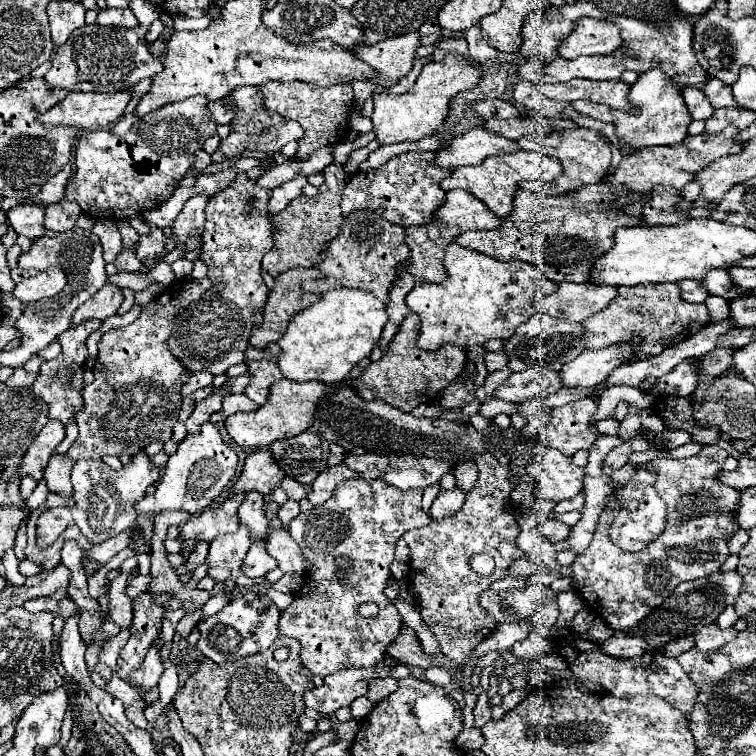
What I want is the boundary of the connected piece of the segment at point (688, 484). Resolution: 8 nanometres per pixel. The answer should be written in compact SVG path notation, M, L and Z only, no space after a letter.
M702 446L702 450L696 456L682 458L682 460L654 460L650 466L656 468L656 482L654 488L658 496L668 504L668 524L666 530L656 538L656 542L650 542L644 550L640 552L626 552L618 546L612 544L608 538L606 530L612 524L612 520L618 514L618 500L612 496L608 506L604 508L600 522L596 526L594 538L590 546L586 548L584 554L580 554L574 564L570 566L574 576L572 576L572 586L578 592L578 596L586 602L586 608L596 614L598 618L606 620L612 630L616 632L626 632L634 628L642 618L646 618L672 590L686 580L696 580L702 576L710 576L712 572L718 572L720 566L726 562L730 556L728 550L728 540L736 532L736 526L732 526L732 510L736 510L736 502L740 498L738 490L732 490L730 486L720 486L716 482L716 474L720 474L724 460L728 458L728 452L720 446Z

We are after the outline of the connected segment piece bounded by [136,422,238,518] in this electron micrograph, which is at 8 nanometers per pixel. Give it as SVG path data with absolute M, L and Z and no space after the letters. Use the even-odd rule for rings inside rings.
M204 422L204 426L200 428L200 434L188 434L178 444L178 450L170 456L170 460L164 468L164 476L158 482L156 492L150 498L140 500L136 504L136 512L140 516L150 514L154 518L162 510L188 510L190 514L202 512L222 494L226 484L232 480L232 476L236 472L236 464L238 464L238 456L222 440L220 430L214 424Z

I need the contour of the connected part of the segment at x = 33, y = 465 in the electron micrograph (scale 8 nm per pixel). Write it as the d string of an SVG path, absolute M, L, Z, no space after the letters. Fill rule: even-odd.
M48 420L48 424L42 428L42 432L36 436L36 440L32 442L32 446L24 456L24 462L20 466L20 478L32 474L36 480L40 480L44 476L44 468L50 456L54 454L56 446L62 440L64 440L64 426L60 426L60 422L56 420Z

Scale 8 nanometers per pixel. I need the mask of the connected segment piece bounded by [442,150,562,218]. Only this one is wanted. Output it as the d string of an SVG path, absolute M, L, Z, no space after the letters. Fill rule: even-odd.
M512 152L512 154L500 154L490 156L484 162L476 166L462 166L460 170L454 170L452 176L442 180L442 188L448 192L452 188L464 188L470 194L474 194L478 200L482 200L494 214L500 218L506 218L514 208L514 194L524 180L540 180L540 182L552 182L562 174L560 160L542 156L538 152Z

